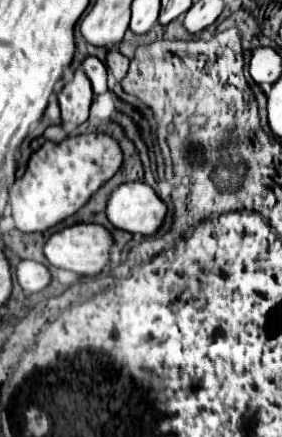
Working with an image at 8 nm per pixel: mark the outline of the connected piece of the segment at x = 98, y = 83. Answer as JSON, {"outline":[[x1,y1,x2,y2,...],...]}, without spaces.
{"outline":[[88,56,84,62,82,62,82,68,86,72,86,76,90,78,92,82,92,88,94,88,94,94,102,94,108,90,106,86,106,66,94,58,94,56]]}

